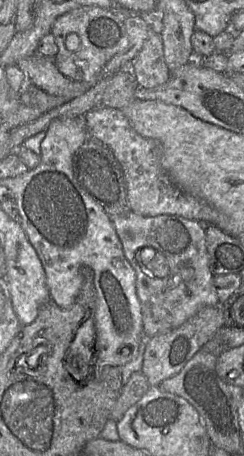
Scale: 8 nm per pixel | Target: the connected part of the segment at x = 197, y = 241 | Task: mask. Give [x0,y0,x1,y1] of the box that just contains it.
[111,211,221,329]

